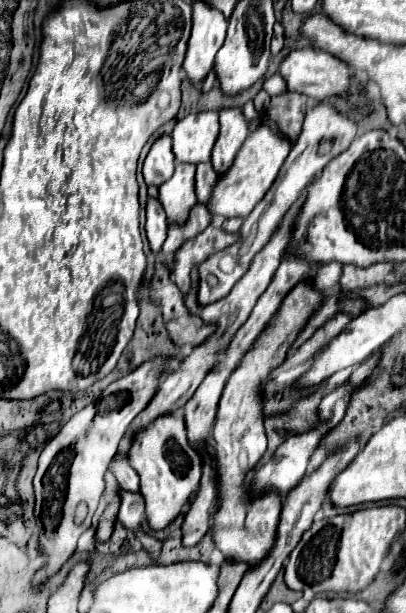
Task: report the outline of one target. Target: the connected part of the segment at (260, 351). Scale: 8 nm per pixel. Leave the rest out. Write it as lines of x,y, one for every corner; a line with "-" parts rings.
298,284
286,300
282,300
282,308
270,318
266,328
254,340
254,346
244,354
242,364
232,372
228,384
222,392
216,424
214,424
214,454
218,454
218,486
220,486
220,508
214,524
214,542
218,550
228,560
248,560
248,566
258,564
270,548
274,548
274,532
278,528
278,516
282,514
280,496
270,490
262,498
248,500
244,488
244,476
256,466
256,462
266,452
266,430
264,430
264,384
270,380
272,370
276,370
288,356
290,344
294,344
294,336
302,332
302,324
306,324
306,316
314,312
314,304
322,300
322,292
310,288
310,284

